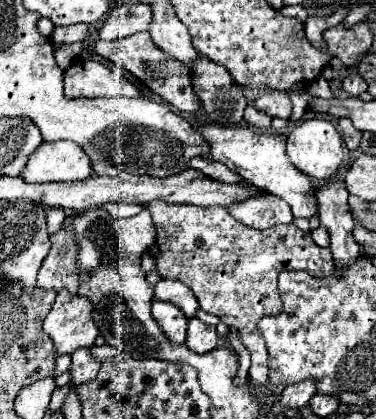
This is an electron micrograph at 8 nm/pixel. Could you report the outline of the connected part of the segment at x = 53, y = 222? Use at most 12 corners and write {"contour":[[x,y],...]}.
{"contour":[[48,209],[48,233],[54,235],[66,221],[64,209]]}

